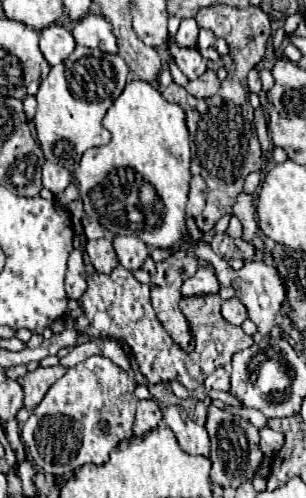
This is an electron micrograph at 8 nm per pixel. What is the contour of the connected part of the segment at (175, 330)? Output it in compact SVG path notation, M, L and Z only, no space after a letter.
M168 256L166 260L162 262L156 262L156 274L152 278L152 306L158 314L158 320L162 322L162 326L170 332L170 336L176 340L176 344L180 348L186 348L190 350L194 346L194 342L190 340L190 332L188 332L188 324L186 324L186 318L182 316L180 308L178 308L178 302L180 302L180 286L184 280L192 278L194 272L198 270L198 260L194 256L184 256L182 260L174 258L174 256Z

